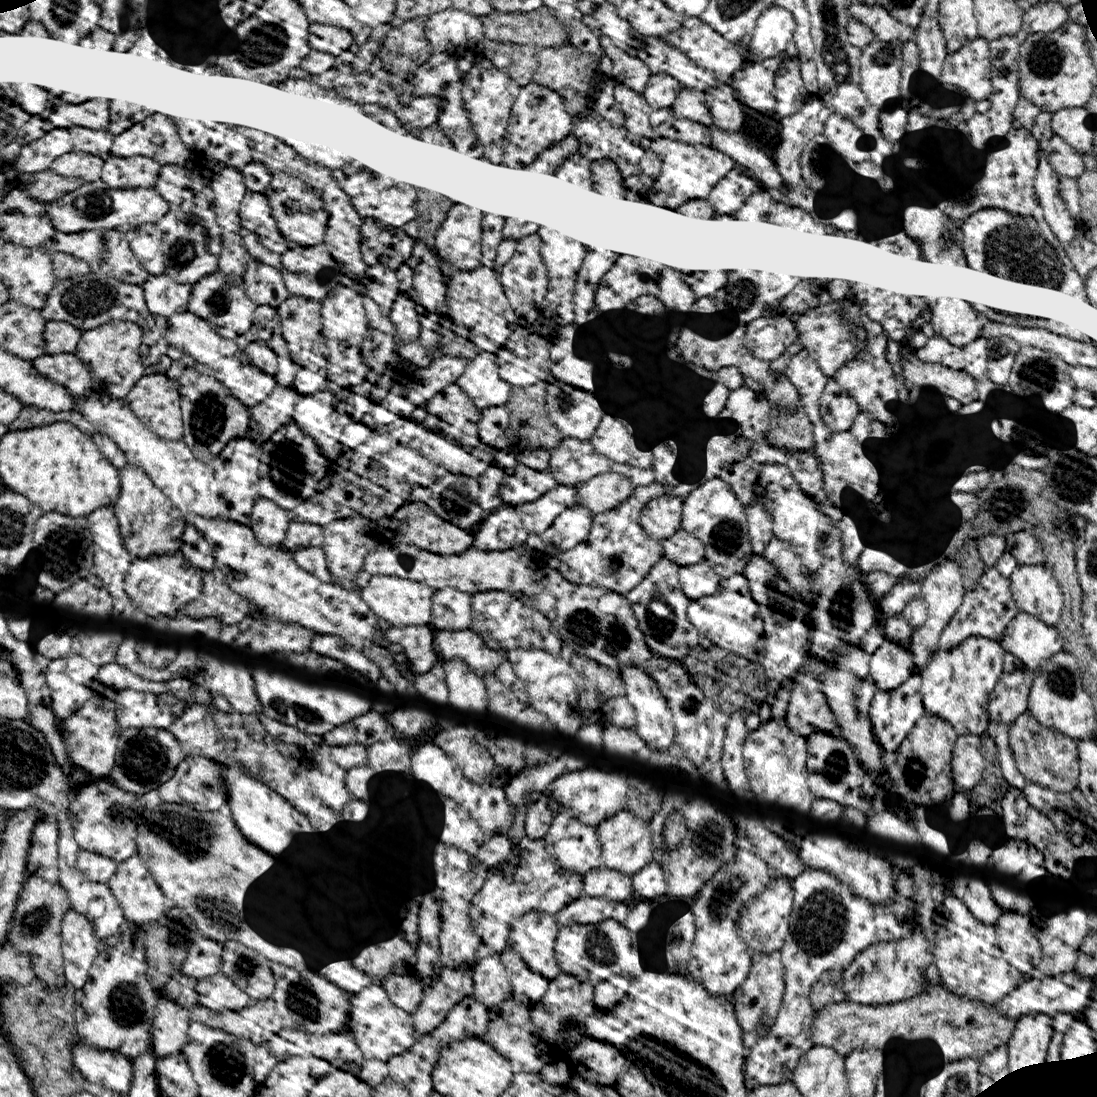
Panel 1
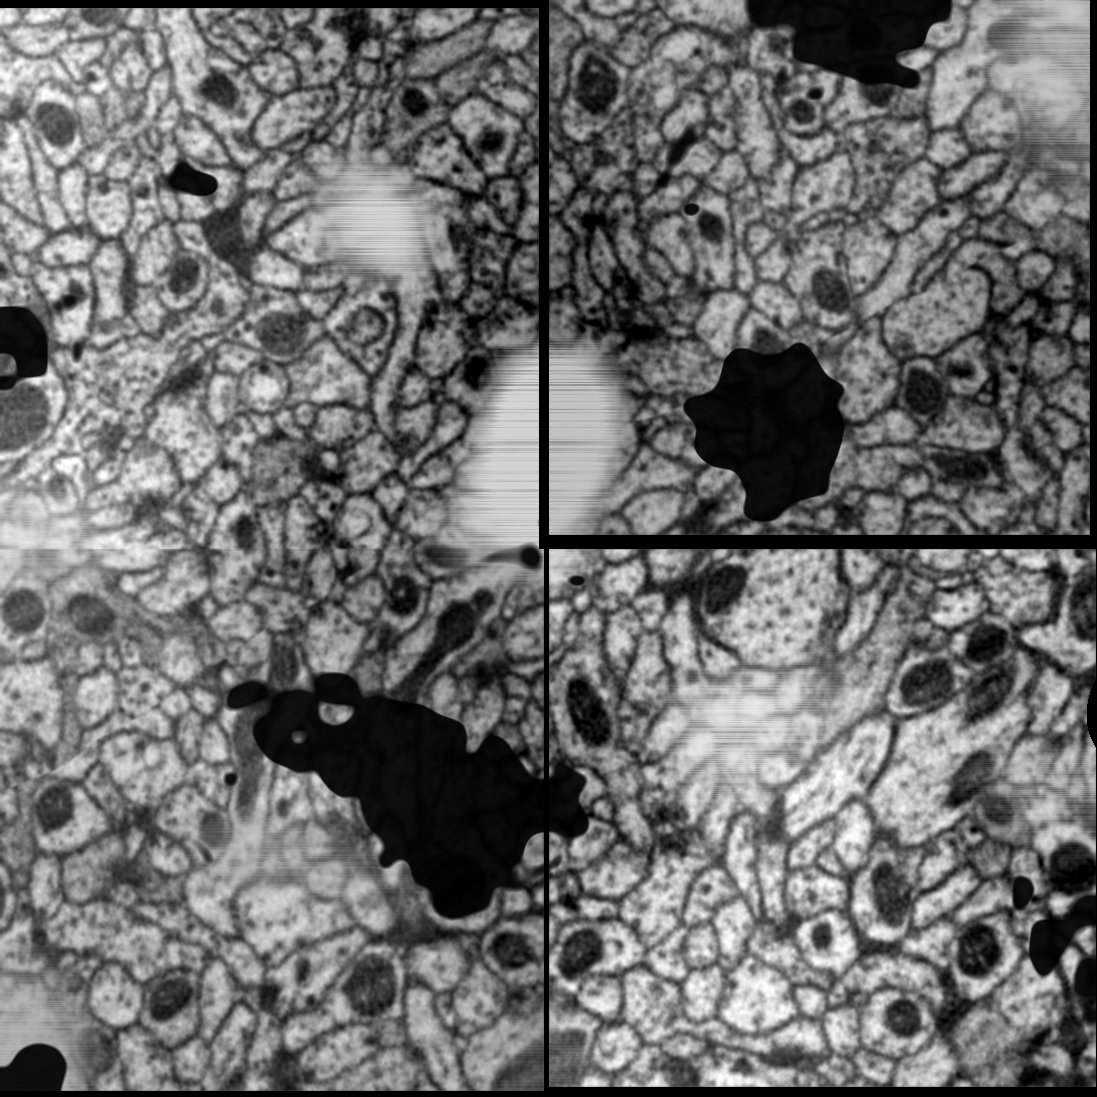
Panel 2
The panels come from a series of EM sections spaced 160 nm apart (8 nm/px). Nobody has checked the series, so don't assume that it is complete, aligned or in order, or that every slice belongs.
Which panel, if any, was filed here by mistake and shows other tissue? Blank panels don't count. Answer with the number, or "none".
none

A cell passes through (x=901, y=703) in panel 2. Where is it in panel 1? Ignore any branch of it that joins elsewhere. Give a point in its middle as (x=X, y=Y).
(x=197, y=784)

